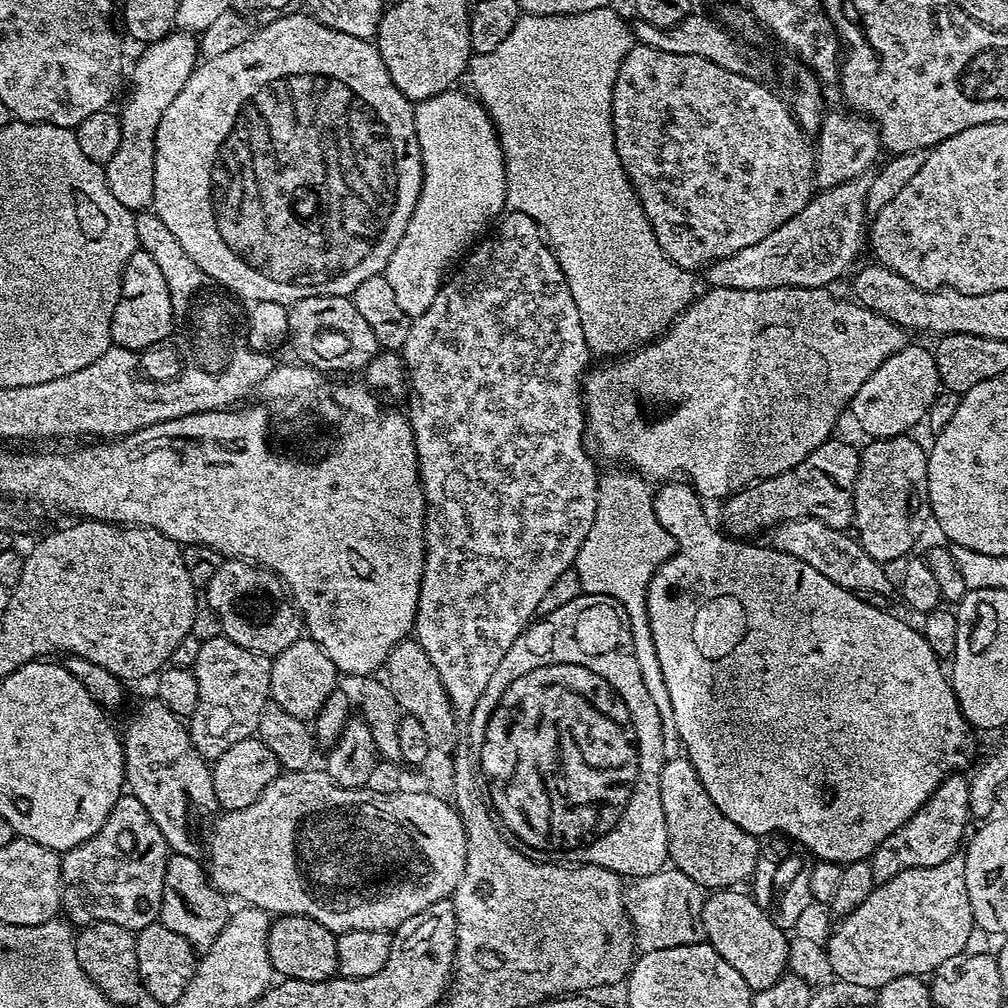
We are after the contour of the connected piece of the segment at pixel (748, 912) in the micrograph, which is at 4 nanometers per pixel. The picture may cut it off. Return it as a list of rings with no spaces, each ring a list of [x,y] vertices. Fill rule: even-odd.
[[[716,890],[705,899],[702,910],[702,926],[707,943],[712,945],[738,974],[742,974],[746,986],[753,992],[774,986],[788,972],[788,945],[785,929],[774,926],[751,895],[744,890]]]

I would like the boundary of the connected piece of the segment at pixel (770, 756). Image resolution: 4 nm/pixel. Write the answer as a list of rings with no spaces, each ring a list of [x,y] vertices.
[[[684,486],[680,496],[684,500],[676,500],[673,504],[667,504],[666,501],[659,500],[659,498],[653,499],[652,502],[654,514],[660,520],[661,526],[671,532],[678,547],[675,554],[656,571],[654,578],[648,583],[648,617],[650,618],[650,634],[654,638],[654,650],[658,652],[658,662],[662,666],[662,678],[666,678],[666,690],[670,694],[670,706],[674,706],[674,722],[678,726],[683,755],[687,756],[688,761],[694,766],[694,770],[698,770],[698,778],[702,778],[702,786],[706,786],[706,794],[710,794],[710,798],[714,798],[714,806],[718,806],[718,810],[722,810],[722,814],[726,818],[730,818],[730,822],[734,822],[734,826],[742,826],[742,830],[746,830],[750,835],[757,838],[768,838],[773,834],[783,834],[787,839],[801,844],[816,860],[832,860],[841,866],[853,864],[855,860],[868,860],[872,851],[880,843],[886,838],[890,838],[890,834],[894,834],[894,830],[901,828],[931,798],[936,787],[947,776],[959,773],[964,770],[960,768],[964,768],[968,764],[968,755],[972,752],[971,746],[968,745],[970,725],[968,719],[960,713],[956,695],[945,669],[944,672],[940,669],[941,657],[936,656],[934,650],[930,650],[923,634],[917,629],[915,632],[906,621],[891,616],[891,611],[867,605],[857,593],[838,586],[838,582],[830,582],[830,578],[826,578],[826,574],[818,574],[818,570],[814,570],[814,566],[806,566],[806,562],[802,562],[802,558],[794,558],[790,554],[780,552],[771,546],[763,548],[760,544],[752,544],[756,542],[741,543],[739,539],[729,538],[719,527],[716,527],[717,529],[712,528],[707,514],[704,513],[703,506],[705,507],[705,505],[698,502],[698,497],[691,487]]]

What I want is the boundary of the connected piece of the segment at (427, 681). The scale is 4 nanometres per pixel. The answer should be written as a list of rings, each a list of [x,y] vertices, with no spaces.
[[[414,638],[404,640],[394,646],[388,656],[387,672],[386,683],[401,709],[407,715],[418,718],[418,722],[422,722],[422,730],[426,730],[426,738],[430,738],[432,745],[440,746],[446,743],[458,727],[456,711],[452,709],[450,698],[438,678],[438,670],[434,670],[434,662],[430,662],[426,650],[422,650],[422,646]]]

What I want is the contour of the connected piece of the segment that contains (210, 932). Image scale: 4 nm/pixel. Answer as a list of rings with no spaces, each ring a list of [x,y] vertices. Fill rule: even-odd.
[[[169,855],[164,861],[164,893],[160,903],[159,923],[174,934],[182,934],[193,949],[208,949],[228,922],[229,901],[212,885],[209,873],[194,856]]]

